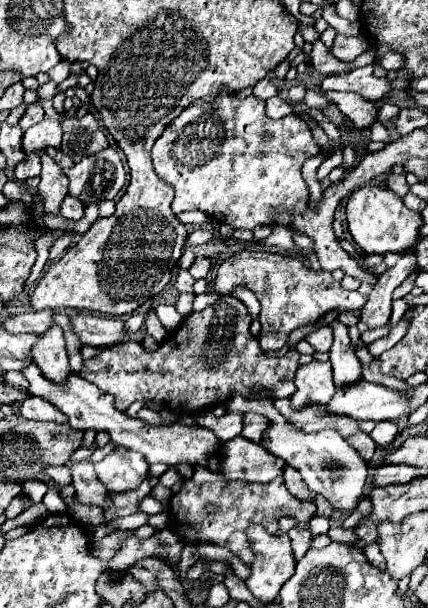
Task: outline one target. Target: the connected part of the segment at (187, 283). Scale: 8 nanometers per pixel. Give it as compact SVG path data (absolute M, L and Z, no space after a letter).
M179 269L177 279L175 279L175 289L177 291L193 291L193 281L195 279L185 269Z

